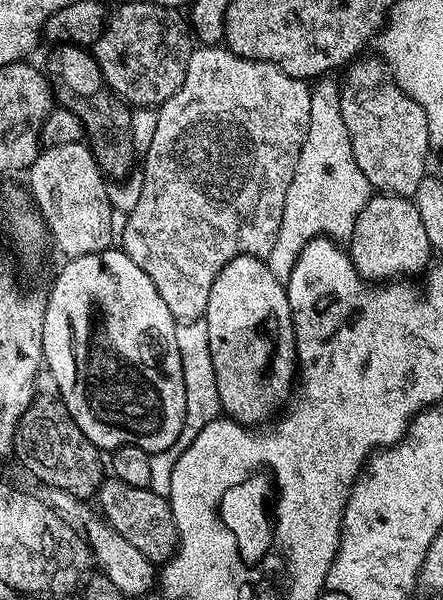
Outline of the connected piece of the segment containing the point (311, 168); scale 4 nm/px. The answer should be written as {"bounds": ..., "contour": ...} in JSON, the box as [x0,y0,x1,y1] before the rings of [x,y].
{"bounds":[266,80,374,282],"contour":[[[317,80],[311,86],[310,127],[298,155],[298,167],[294,167],[290,191],[286,191],[286,207],[282,211],[278,239],[266,259],[270,271],[283,282],[287,282],[298,255],[311,241],[327,237],[337,243],[347,242],[362,207],[366,207],[374,195],[372,184],[354,159],[346,123],[342,123],[340,85],[328,80]]]}

